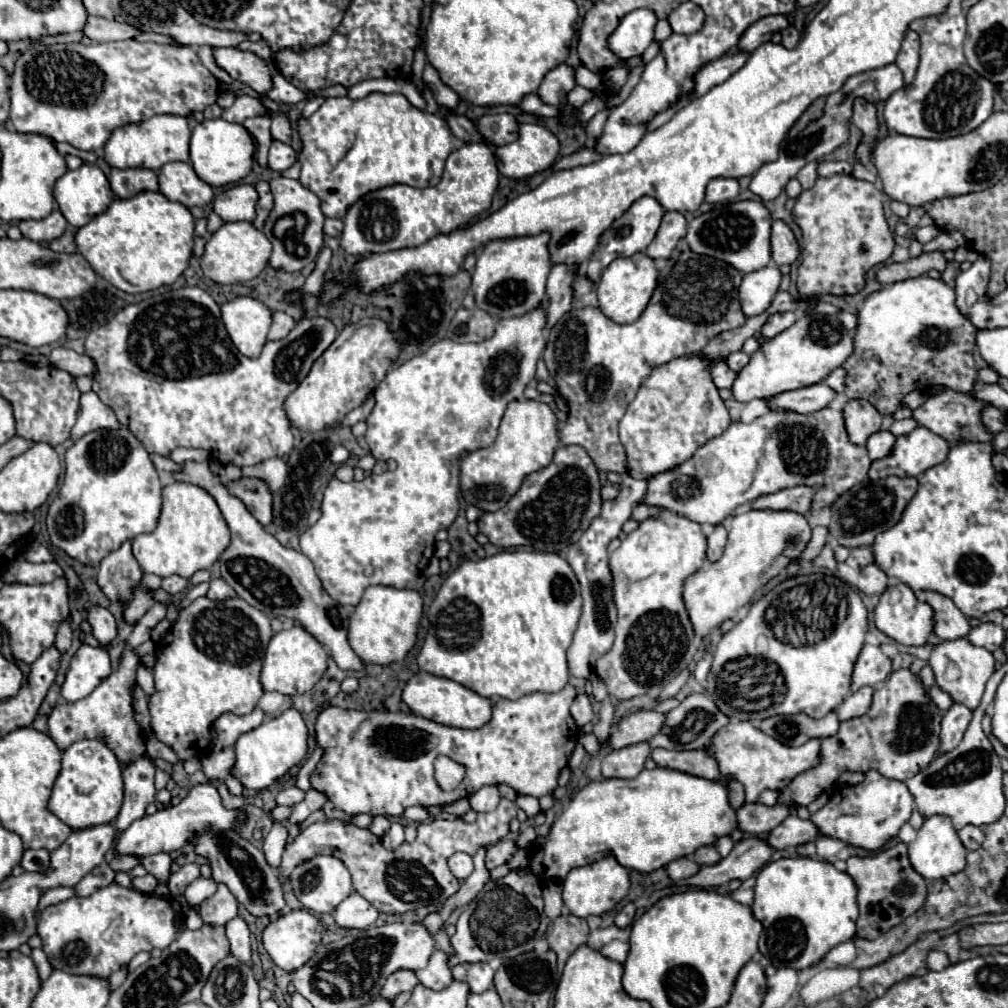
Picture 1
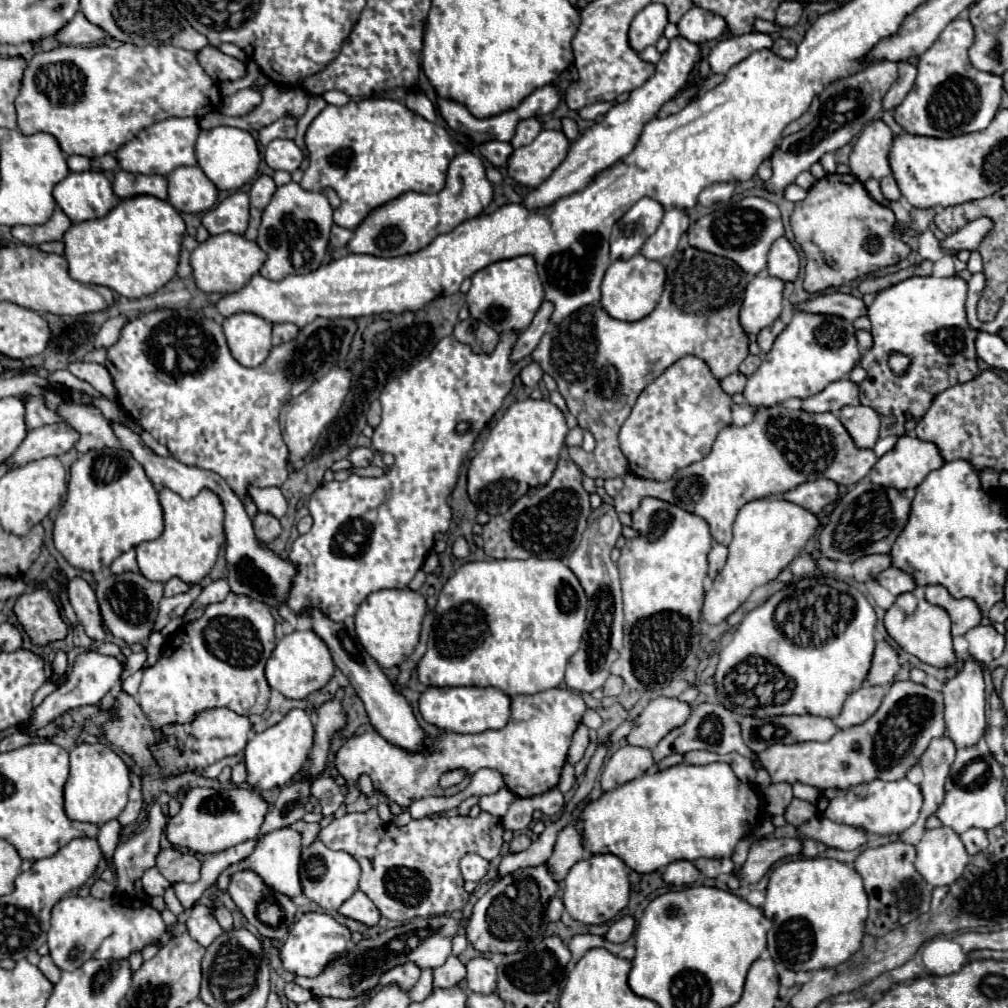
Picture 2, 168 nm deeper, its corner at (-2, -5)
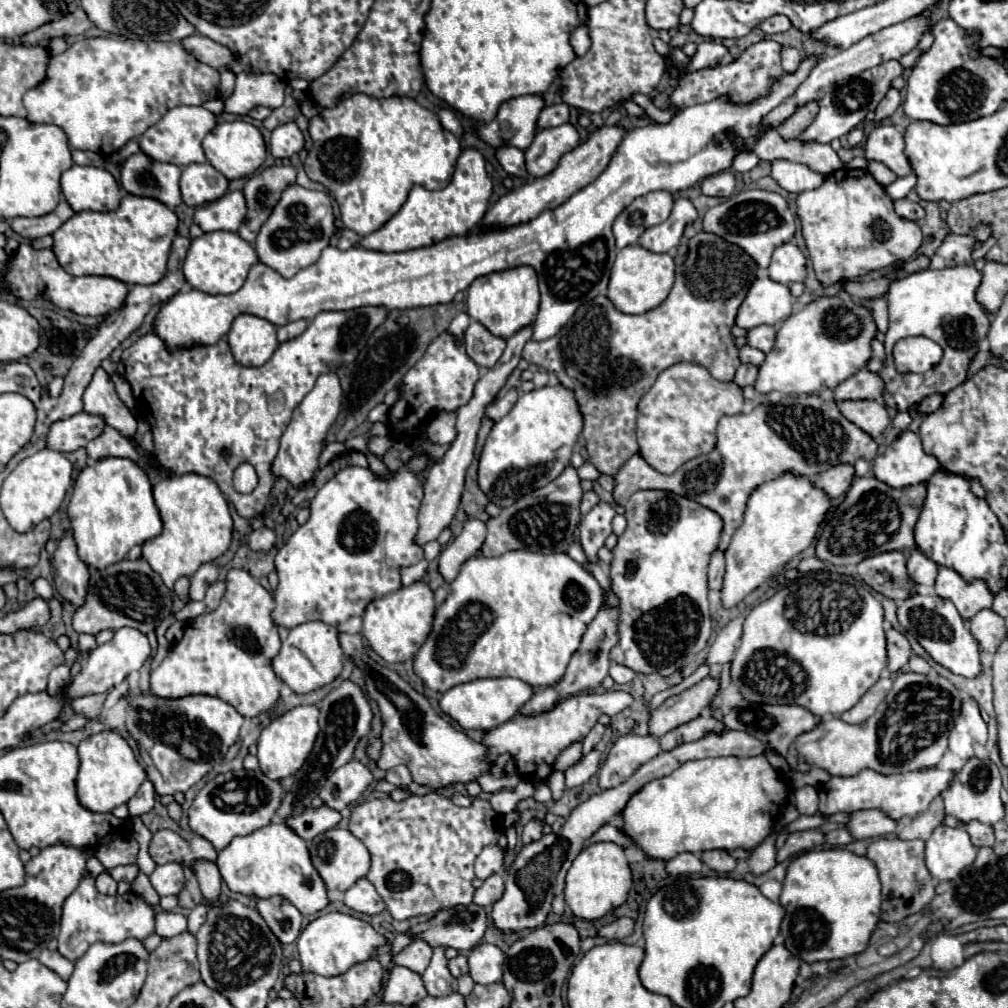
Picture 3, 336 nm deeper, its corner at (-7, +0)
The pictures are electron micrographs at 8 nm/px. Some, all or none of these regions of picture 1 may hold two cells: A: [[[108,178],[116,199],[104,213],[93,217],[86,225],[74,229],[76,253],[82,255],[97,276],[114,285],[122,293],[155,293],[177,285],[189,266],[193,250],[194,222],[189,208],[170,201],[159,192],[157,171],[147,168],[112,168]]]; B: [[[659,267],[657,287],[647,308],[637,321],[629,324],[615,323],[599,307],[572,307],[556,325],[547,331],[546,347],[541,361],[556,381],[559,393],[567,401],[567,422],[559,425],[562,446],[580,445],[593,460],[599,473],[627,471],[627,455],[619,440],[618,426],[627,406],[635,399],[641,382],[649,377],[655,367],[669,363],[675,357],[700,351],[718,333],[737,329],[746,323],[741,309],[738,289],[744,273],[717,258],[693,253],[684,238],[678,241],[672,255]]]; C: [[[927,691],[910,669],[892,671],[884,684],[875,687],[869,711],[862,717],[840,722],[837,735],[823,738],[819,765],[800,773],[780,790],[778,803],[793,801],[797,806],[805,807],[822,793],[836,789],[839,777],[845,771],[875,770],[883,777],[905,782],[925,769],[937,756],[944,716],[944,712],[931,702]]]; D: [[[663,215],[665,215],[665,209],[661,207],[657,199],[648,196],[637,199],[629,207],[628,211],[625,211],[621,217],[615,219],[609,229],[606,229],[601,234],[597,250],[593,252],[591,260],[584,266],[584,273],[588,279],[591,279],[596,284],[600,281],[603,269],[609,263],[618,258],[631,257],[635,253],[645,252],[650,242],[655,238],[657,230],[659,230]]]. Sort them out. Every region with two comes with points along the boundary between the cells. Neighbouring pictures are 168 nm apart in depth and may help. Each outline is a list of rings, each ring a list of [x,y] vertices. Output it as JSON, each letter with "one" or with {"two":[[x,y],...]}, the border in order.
{"A":{"two":[[158,192],[143,190],[127,198],[116,198]]},"B":"one","C":"one","D":"one"}

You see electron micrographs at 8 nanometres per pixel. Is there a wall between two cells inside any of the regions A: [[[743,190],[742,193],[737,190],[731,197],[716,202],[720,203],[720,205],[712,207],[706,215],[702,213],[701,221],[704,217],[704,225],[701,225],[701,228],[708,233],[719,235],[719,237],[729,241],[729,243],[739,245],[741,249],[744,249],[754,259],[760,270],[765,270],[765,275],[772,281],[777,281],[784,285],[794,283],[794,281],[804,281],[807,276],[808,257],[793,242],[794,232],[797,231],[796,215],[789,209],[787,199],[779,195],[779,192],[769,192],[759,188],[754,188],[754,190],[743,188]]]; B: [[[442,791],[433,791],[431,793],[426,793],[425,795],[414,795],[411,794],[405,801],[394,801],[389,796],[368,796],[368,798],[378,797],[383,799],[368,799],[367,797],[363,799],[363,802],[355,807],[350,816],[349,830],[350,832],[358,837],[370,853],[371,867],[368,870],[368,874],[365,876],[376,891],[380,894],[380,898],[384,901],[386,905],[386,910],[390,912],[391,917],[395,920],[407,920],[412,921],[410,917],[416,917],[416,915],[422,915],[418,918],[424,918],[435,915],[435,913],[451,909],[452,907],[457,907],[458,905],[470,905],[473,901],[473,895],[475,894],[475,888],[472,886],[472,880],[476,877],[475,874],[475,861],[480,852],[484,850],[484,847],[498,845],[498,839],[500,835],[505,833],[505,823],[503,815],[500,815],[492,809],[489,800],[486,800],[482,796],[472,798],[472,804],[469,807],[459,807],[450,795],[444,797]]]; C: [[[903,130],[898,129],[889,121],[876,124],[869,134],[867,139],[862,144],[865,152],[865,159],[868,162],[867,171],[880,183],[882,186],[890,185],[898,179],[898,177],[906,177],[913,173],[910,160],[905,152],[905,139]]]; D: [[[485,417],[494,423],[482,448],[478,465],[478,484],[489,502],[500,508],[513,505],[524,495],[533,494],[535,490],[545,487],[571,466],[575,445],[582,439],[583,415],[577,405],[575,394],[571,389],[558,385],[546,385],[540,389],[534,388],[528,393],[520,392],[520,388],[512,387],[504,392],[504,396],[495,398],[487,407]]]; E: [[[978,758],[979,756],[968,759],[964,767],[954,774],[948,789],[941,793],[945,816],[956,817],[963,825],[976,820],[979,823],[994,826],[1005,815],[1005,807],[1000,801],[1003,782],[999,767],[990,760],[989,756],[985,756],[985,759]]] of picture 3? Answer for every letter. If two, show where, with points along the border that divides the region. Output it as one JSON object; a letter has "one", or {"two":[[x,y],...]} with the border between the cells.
{"A":{"two":[[792,242],[780,244],[773,251],[765,269]]},"B":"one","C":{"two":[[869,161],[872,159],[883,162],[898,176]]},"D":{"two":[[520,392],[507,412],[494,422]]},"E":"one"}

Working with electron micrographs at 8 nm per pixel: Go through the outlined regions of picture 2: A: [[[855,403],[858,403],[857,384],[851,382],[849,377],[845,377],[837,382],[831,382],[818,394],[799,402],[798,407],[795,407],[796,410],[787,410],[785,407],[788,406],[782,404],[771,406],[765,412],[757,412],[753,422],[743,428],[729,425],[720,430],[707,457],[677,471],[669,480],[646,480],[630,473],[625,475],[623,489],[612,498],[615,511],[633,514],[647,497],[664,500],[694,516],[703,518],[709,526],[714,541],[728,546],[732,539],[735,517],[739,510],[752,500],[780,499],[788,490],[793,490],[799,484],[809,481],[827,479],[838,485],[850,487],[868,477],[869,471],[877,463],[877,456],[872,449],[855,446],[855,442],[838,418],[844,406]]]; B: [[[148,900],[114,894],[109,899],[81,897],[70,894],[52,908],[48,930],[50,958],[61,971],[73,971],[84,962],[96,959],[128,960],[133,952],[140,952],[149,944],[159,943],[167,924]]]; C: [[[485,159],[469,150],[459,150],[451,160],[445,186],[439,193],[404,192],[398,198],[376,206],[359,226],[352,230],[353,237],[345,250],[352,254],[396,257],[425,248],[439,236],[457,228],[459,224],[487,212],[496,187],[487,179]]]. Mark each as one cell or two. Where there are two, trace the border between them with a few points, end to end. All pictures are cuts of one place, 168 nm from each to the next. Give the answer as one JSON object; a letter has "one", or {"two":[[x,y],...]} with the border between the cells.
{"A":{"two":[[798,407],[810,412],[831,411],[837,414]]},"B":"one","C":"one"}

